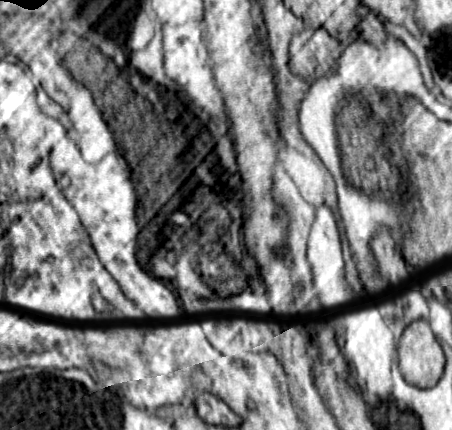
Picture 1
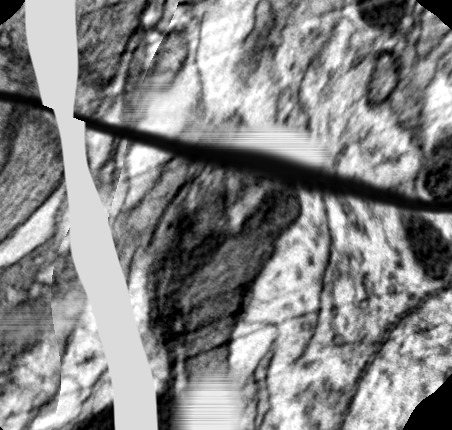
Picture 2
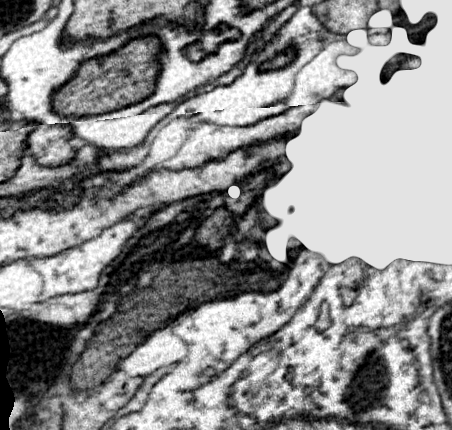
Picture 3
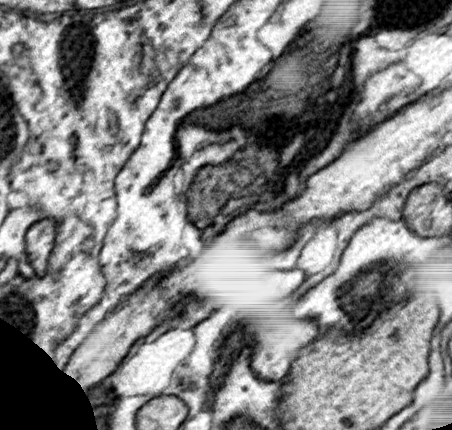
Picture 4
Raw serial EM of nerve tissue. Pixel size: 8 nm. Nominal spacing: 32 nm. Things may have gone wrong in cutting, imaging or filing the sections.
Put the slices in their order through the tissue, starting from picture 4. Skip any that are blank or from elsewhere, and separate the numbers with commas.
4, 1, 3, 2

